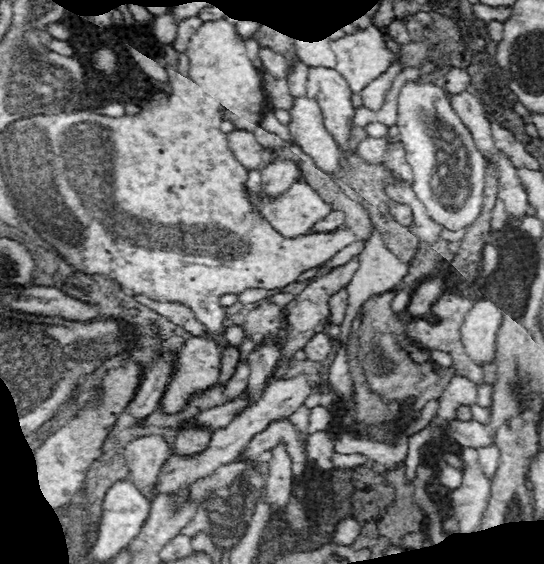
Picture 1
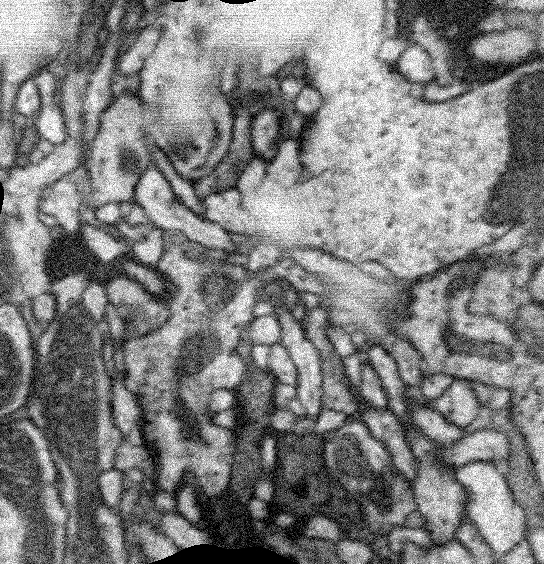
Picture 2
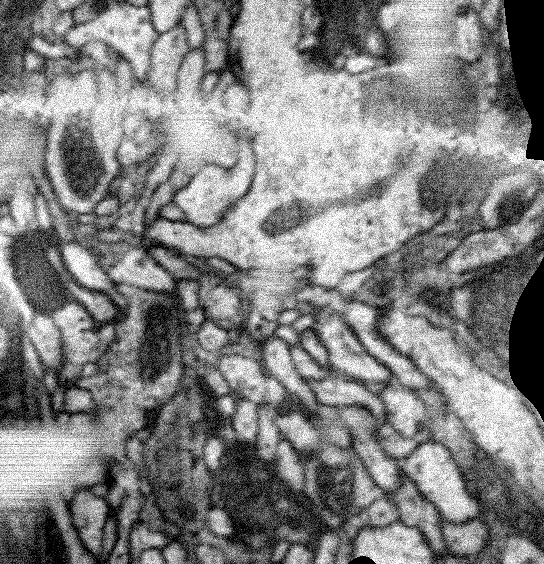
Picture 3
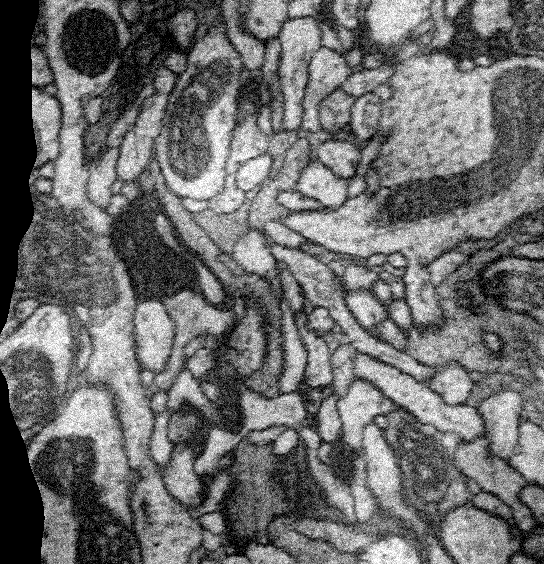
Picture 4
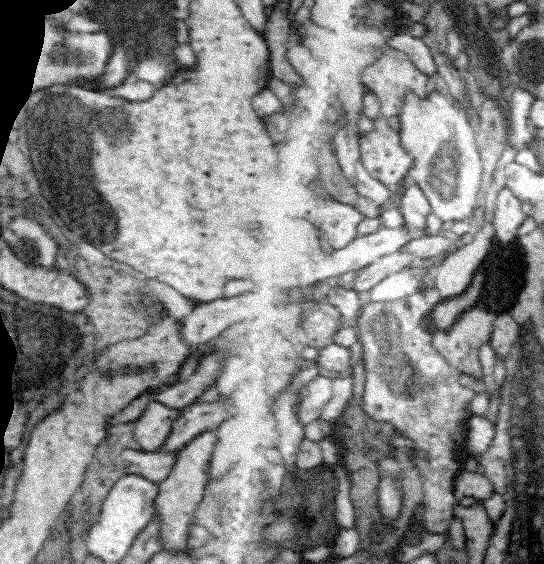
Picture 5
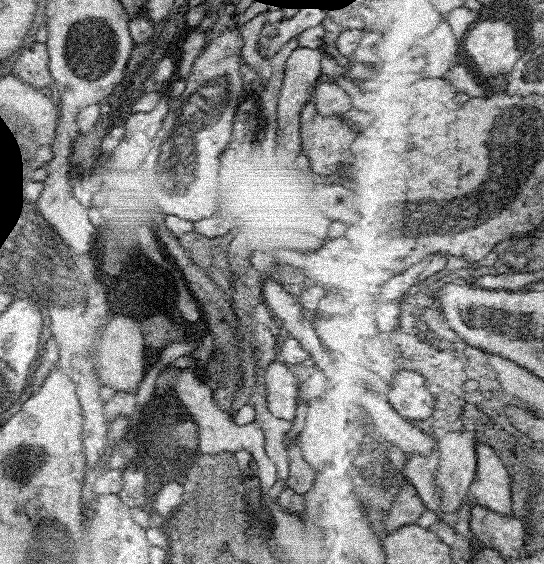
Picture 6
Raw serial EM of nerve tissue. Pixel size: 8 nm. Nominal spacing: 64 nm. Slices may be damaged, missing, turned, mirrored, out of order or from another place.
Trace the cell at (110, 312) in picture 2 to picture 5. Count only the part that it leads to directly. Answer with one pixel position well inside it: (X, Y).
(486, 353)

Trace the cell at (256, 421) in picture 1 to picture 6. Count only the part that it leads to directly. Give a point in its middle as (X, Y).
(394, 429)

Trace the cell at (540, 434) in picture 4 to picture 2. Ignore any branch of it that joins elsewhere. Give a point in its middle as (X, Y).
(500, 522)

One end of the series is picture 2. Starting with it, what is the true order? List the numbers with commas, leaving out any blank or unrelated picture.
2, 5, 3, 1, 4, 6

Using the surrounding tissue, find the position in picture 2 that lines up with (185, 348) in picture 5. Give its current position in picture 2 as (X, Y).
(421, 331)

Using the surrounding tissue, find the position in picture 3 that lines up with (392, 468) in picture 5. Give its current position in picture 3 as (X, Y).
(166, 452)

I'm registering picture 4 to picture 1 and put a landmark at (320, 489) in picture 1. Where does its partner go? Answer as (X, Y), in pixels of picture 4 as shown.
(335, 462)

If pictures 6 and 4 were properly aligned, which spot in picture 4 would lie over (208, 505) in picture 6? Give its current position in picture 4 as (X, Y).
(255, 482)

